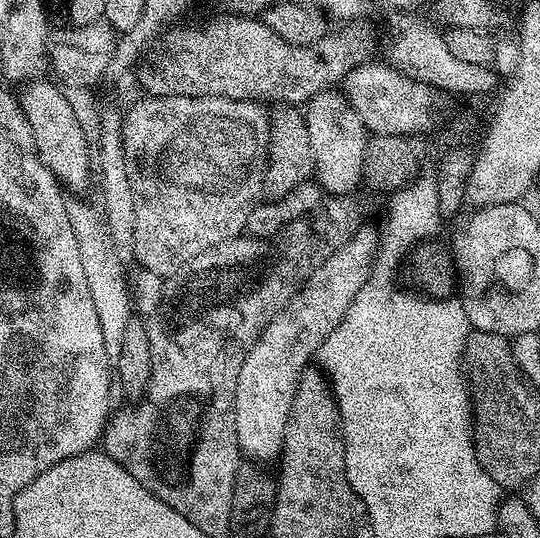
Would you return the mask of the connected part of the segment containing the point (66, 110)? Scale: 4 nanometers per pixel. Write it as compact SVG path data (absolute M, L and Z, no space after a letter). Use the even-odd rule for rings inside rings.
M31 80L23 88L27 89L23 91L22 95L20 93L22 114L28 119L28 127L32 127L32 139L38 157L55 180L65 186L67 190L82 189L89 183L90 177L92 181L91 142L90 145L86 142L82 125L78 122L78 117L74 114L74 109L65 95L52 82L38 80Z

